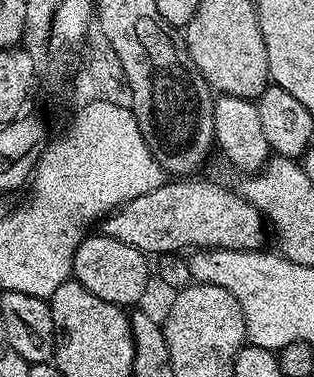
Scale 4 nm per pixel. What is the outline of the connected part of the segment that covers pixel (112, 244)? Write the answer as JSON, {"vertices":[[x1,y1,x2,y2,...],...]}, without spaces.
{"vertices":[[102,233,88,234,77,245,71,273,78,283,93,293,93,297,101,297,101,301,109,301,127,309,135,305,130,303,137,302,147,291,147,259,144,252,125,241]]}

